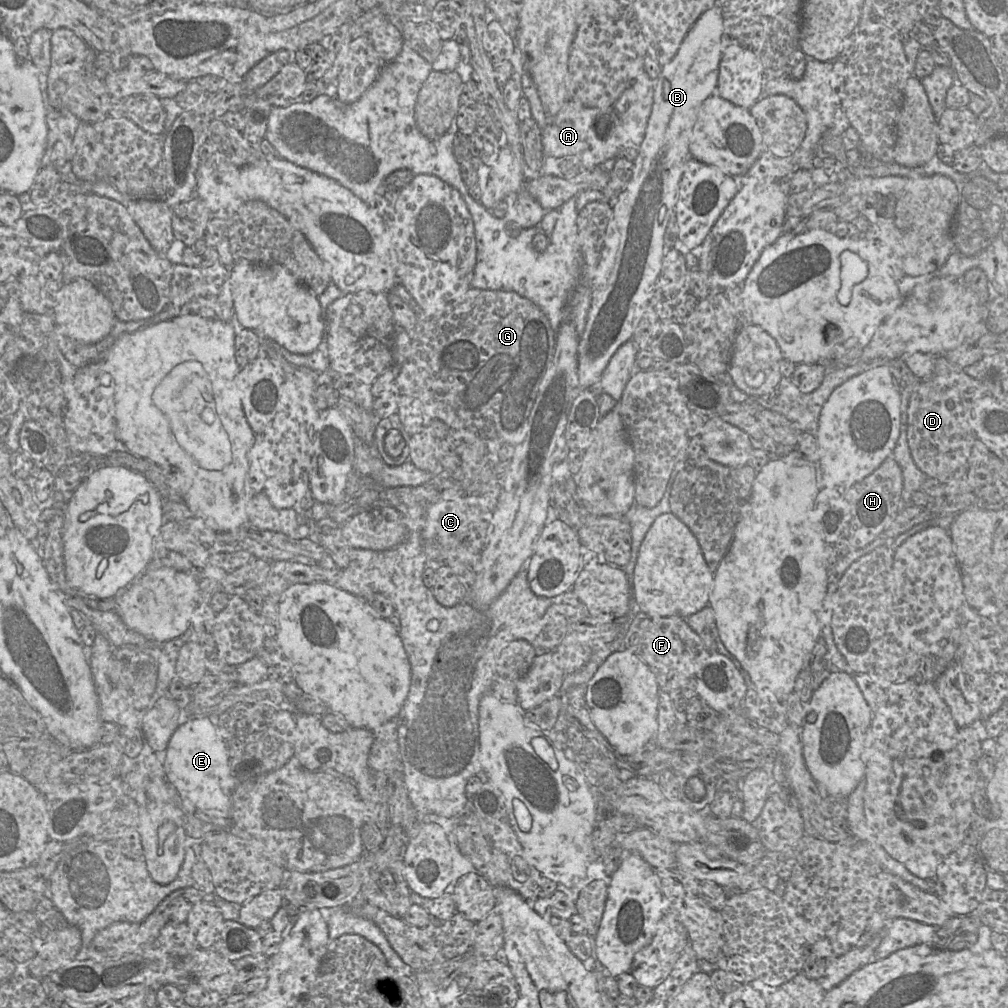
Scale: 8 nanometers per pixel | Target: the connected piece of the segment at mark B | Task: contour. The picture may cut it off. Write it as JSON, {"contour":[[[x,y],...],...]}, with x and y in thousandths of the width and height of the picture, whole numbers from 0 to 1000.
{"contour":[[[714,6],[700,10],[687,26],[668,59],[657,65],[650,80],[649,101],[640,137],[633,147],[629,170],[623,182],[612,190],[607,201],[607,215],[593,254],[592,267],[585,270],[586,302],[581,322],[573,340],[573,382],[583,386],[593,379],[605,356],[620,339],[627,337],[631,323],[644,303],[645,291],[652,279],[655,258],[659,250],[659,231],[669,211],[674,183],[680,163],[686,157],[684,139],[689,119],[689,109],[706,92],[711,91],[718,17]]]}

